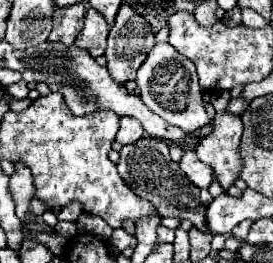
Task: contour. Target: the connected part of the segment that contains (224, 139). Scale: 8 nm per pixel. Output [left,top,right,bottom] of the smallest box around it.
[195,92,243,190]

